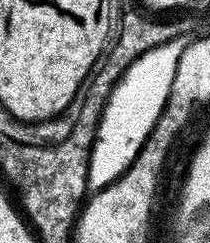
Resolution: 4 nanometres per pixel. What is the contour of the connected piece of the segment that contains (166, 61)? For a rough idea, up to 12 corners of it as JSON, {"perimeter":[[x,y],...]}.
{"perimeter":[[184,33],[137,56],[107,99],[87,186],[137,157],[169,97]]}

